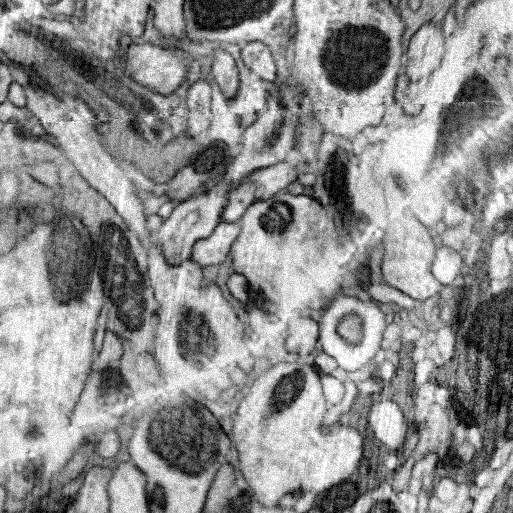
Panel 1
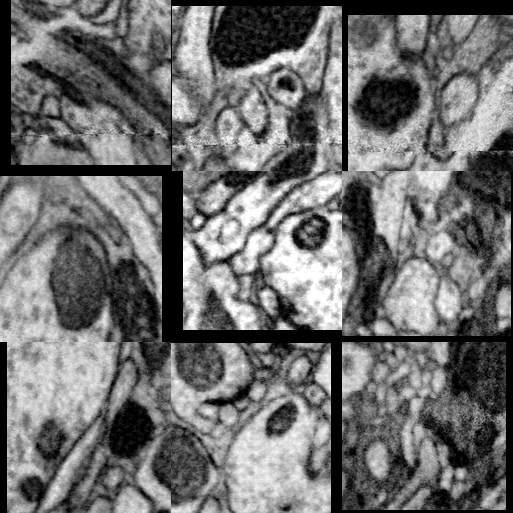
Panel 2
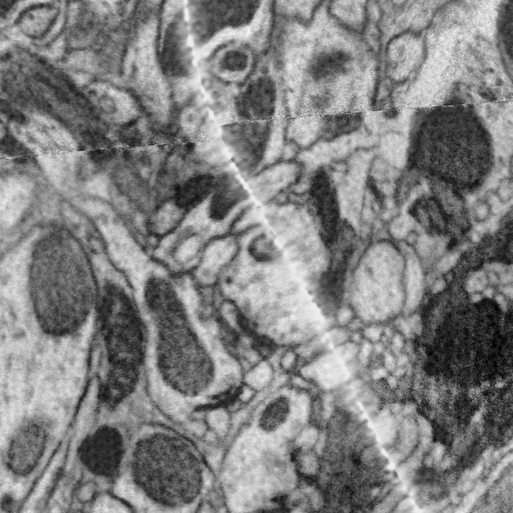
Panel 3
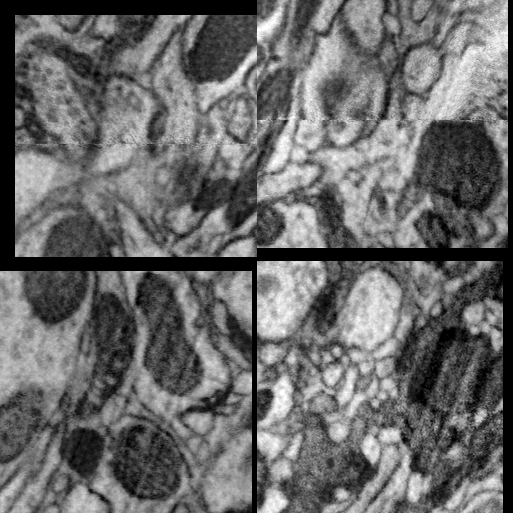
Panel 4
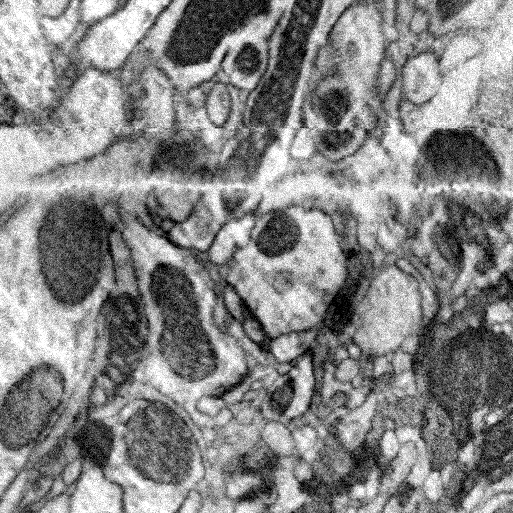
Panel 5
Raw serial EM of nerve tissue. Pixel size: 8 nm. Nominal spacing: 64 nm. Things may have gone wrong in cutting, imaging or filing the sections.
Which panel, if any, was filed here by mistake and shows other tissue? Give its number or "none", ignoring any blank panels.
none

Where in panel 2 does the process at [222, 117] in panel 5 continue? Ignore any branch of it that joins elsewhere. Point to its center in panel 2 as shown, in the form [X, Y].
[253, 110]

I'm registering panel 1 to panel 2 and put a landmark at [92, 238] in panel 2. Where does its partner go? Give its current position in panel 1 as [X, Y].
[82, 215]

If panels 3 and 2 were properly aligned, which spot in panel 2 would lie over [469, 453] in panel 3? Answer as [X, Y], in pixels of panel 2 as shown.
[486, 480]

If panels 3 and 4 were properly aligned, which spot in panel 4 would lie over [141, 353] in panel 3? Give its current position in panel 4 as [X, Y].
[128, 349]

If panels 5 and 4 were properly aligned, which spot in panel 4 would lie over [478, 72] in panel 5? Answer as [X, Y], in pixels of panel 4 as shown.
[480, 64]

